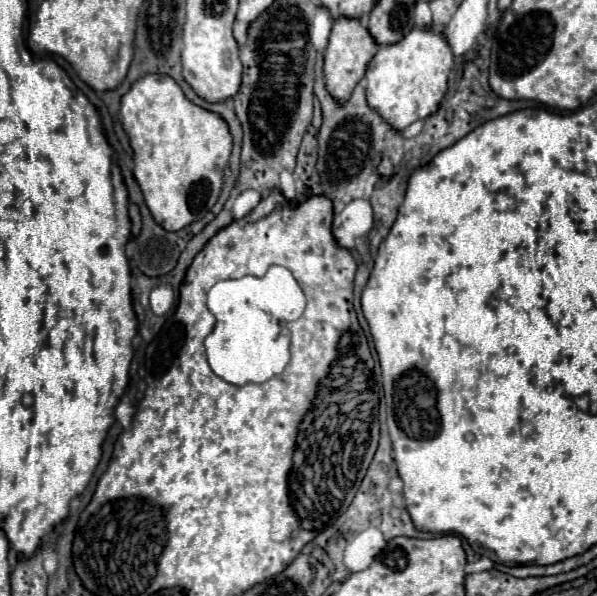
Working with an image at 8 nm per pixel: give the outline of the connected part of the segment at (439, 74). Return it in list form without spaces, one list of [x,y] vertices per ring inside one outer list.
[[[413,27],[401,41],[381,45],[367,65],[367,103],[395,129],[405,129],[417,119],[435,113],[447,91],[453,51],[441,31]]]

